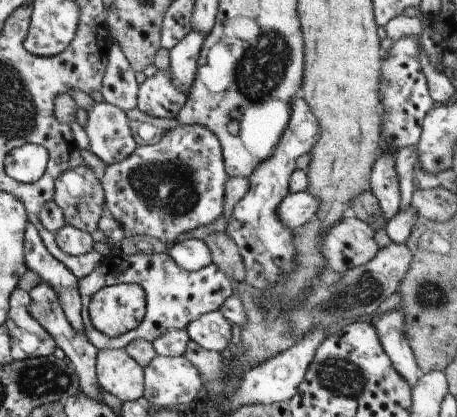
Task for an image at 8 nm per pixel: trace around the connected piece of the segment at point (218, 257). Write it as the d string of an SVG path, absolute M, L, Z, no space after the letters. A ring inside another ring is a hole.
M213 232L203 238L211 252L212 263L237 284L245 281L246 270L238 247L226 232Z

